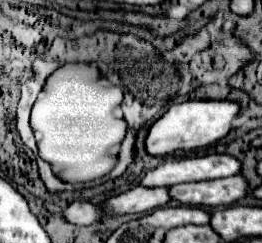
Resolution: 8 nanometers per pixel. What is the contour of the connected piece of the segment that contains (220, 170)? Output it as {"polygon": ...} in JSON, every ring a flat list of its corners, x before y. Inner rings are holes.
{"polygon":[[211,153,205,157,187,157,187,159,173,159,165,161,159,167,147,171,147,175,141,179,141,185,145,187,171,187,185,181,205,181,205,179,217,179,217,177,231,177,241,173,243,163,233,155,219,155]]}

